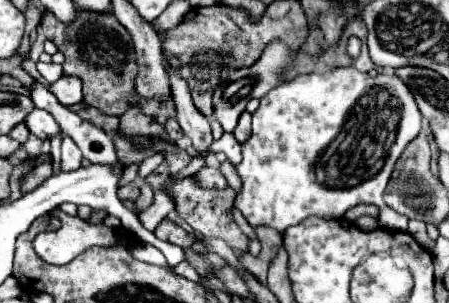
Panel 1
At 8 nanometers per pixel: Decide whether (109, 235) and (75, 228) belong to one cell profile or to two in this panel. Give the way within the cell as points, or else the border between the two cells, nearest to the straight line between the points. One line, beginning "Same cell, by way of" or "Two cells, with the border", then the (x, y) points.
Same cell, by way of (90, 238)

